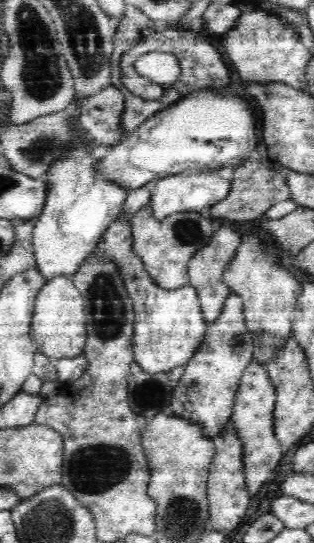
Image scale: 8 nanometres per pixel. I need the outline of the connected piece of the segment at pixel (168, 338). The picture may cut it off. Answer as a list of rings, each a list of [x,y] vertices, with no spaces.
[[[121,212],[118,220],[106,229],[94,253],[108,254],[110,261],[121,269],[122,280],[134,308],[132,350],[135,363],[152,375],[166,374],[177,366],[185,367],[190,363],[202,346],[208,326],[195,288],[186,285],[178,291],[165,291],[155,285],[133,249],[131,220],[127,221],[125,216]]]

